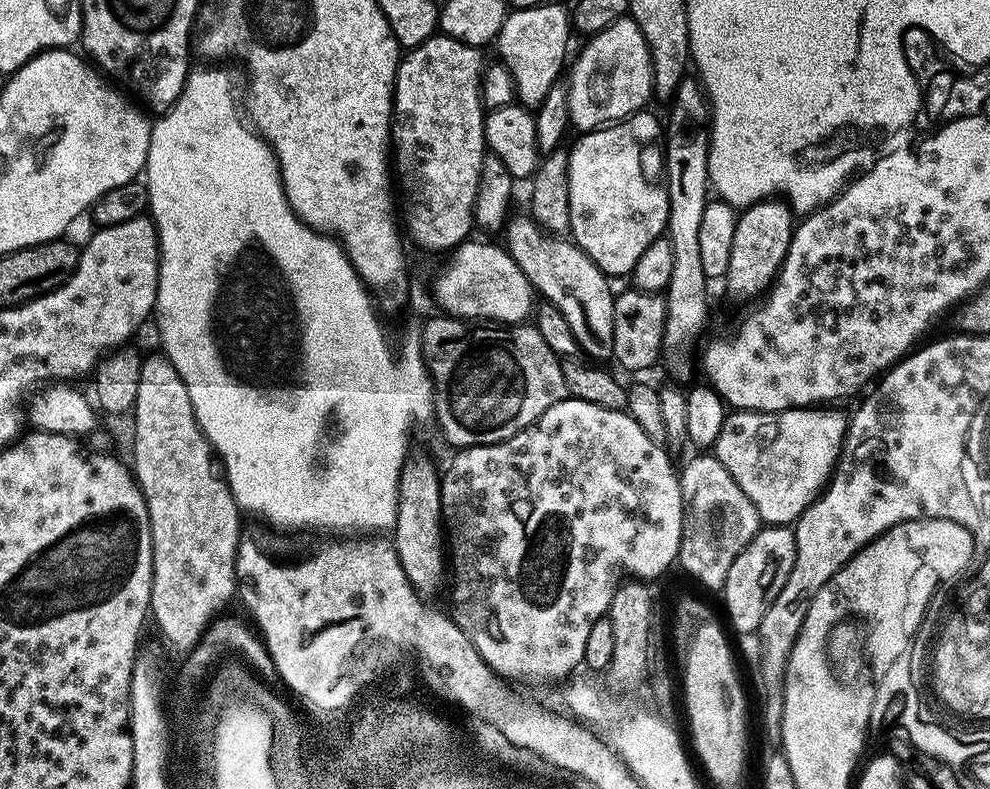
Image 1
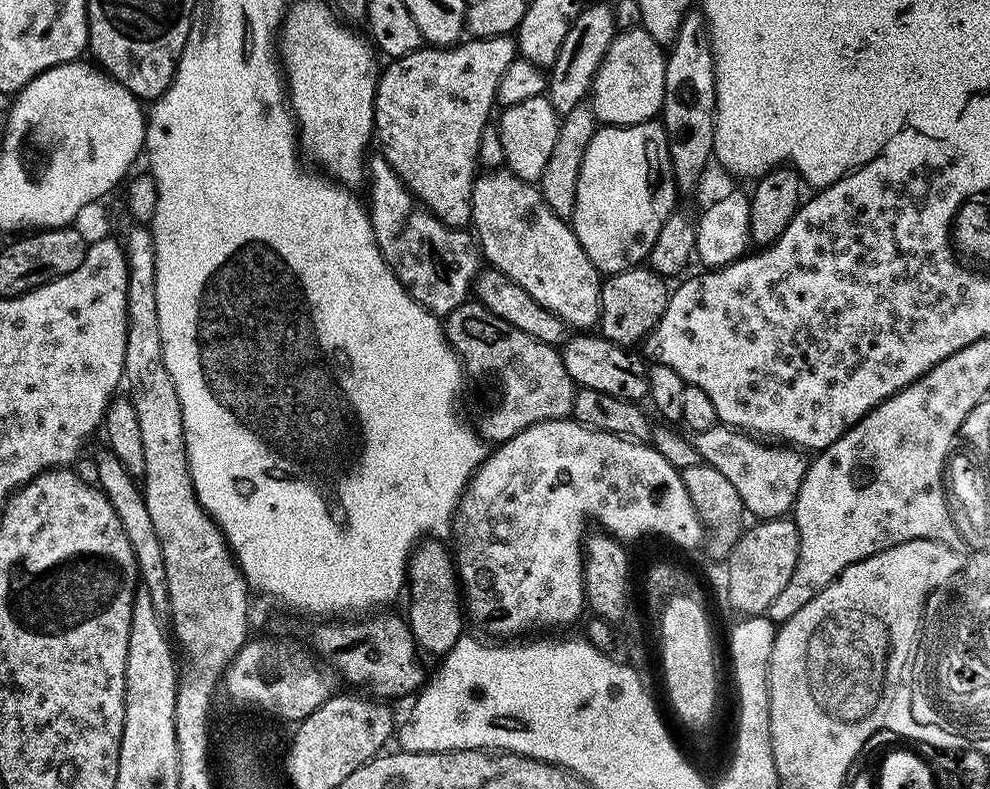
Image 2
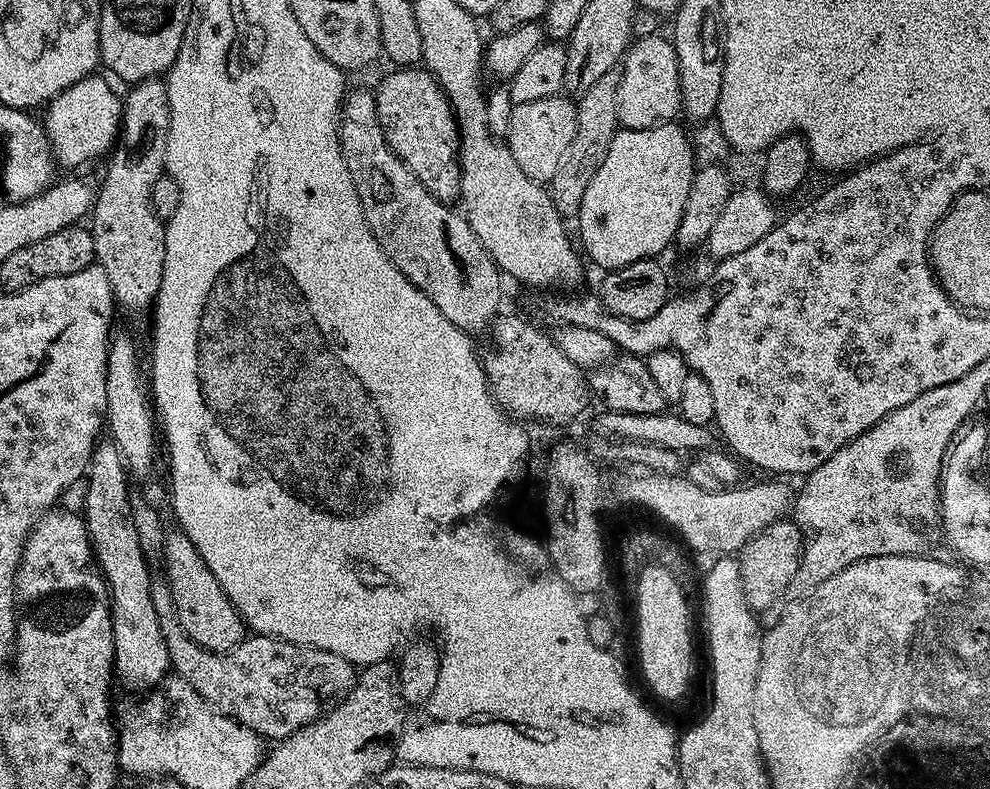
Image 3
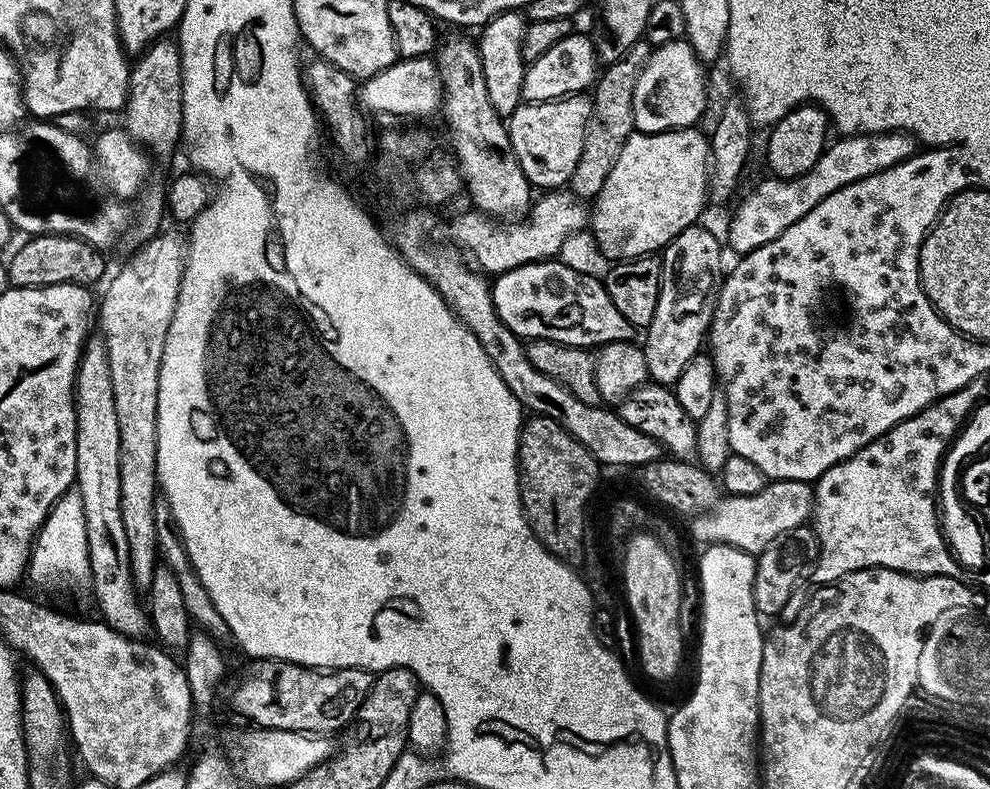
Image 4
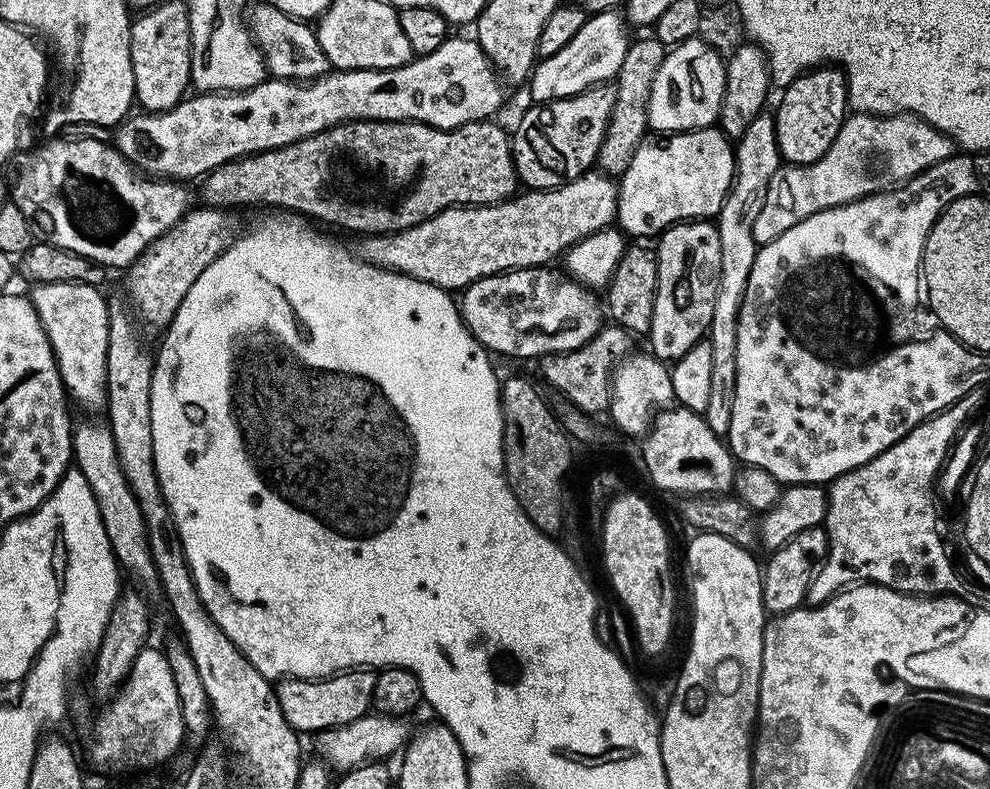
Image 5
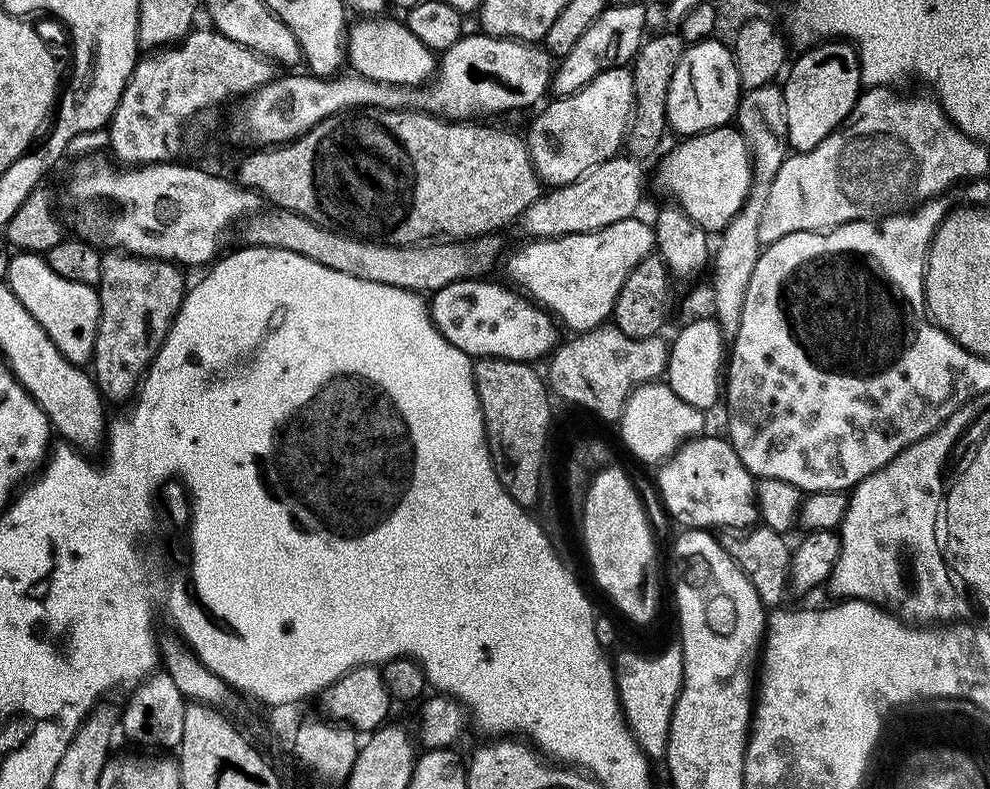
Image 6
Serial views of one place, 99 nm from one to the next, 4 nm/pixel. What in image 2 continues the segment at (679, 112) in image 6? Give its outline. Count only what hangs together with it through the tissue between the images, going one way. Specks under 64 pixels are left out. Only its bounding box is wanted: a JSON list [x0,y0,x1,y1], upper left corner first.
[590,27,666,126]

